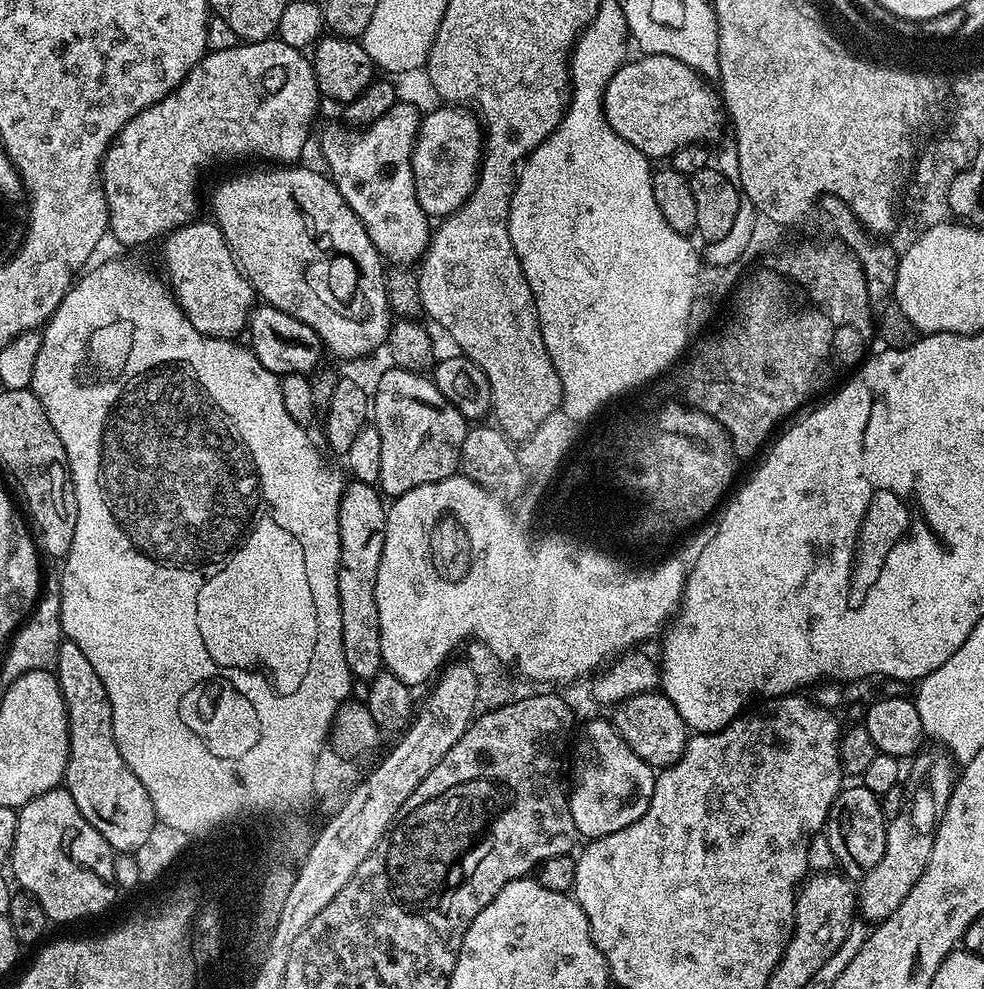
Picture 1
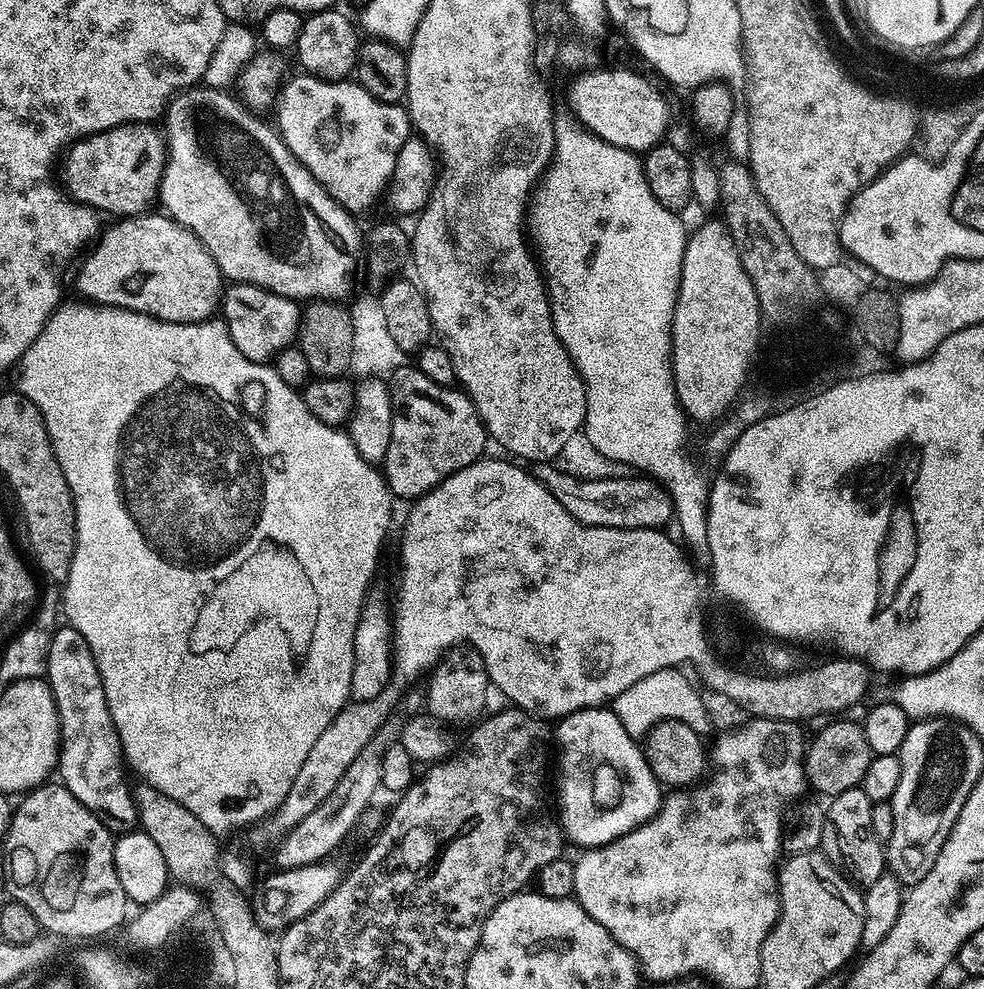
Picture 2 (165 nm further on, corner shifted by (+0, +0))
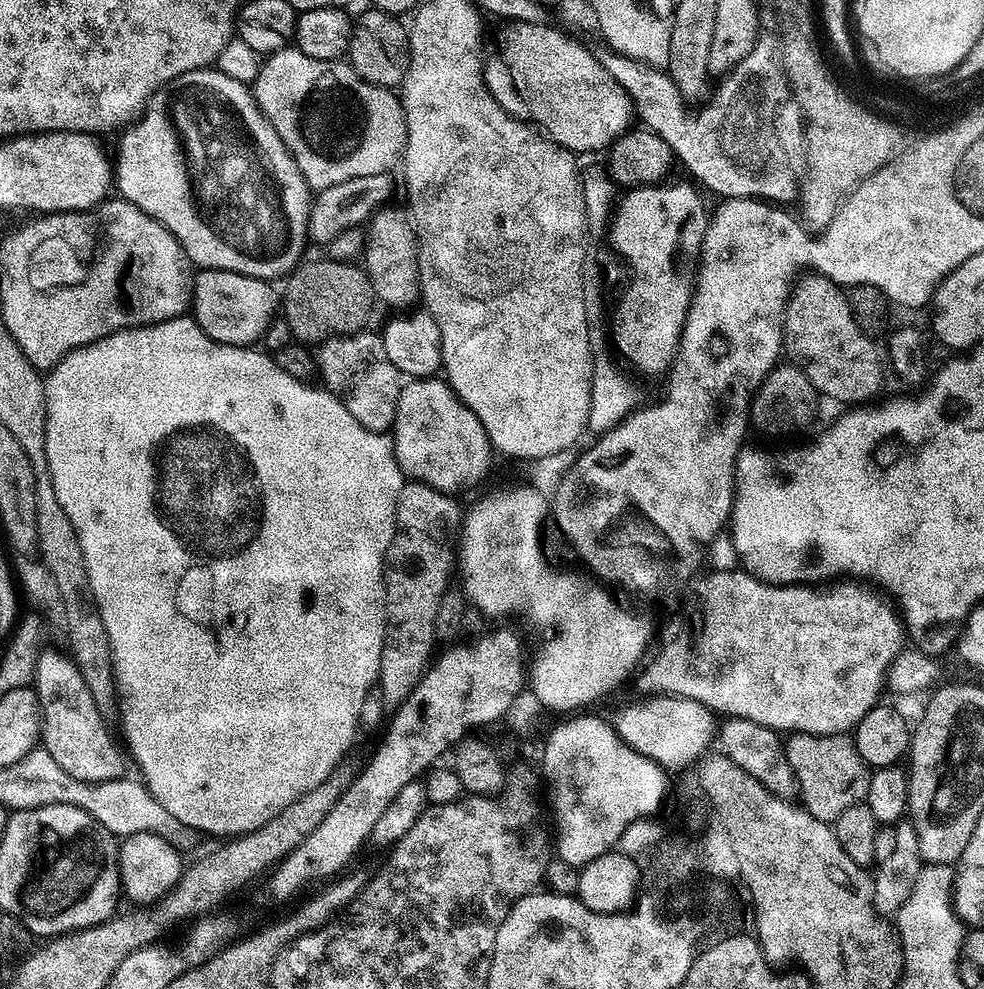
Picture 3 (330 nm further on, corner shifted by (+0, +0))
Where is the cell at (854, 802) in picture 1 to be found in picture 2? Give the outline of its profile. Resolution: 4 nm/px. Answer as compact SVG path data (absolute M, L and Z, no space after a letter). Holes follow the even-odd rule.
M863 788L842 790L842 794L831 797L824 818L823 855L857 886L878 882L878 878L886 872L886 848L878 842L878 838L874 838L872 806L873 802L866 798Z

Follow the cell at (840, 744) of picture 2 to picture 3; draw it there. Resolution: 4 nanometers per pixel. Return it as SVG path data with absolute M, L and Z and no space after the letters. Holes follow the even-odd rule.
M792 734L787 737L784 753L790 762L790 770L794 770L799 803L814 818L834 822L842 810L850 810L850 806L867 801L872 772L858 754L851 735Z

